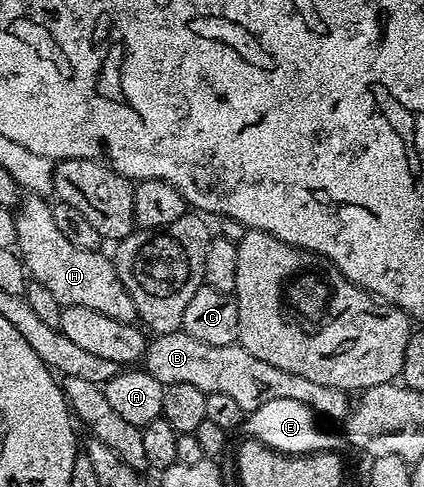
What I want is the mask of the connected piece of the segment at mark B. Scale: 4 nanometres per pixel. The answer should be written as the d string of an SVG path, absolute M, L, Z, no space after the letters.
M181 331L157 334L147 344L144 368L163 387L188 383L198 387L204 394L229 395L235 403L240 403L240 407L247 414L256 407L264 407L264 403L272 403L272 399L296 399L296 403L304 403L309 409L314 410L319 418L330 423L342 423L345 422L352 408L352 401L346 398L349 397L347 390L324 387L324 383L312 383L312 379L304 379L304 375L292 375L292 371L280 371L280 367L272 367L272 363L264 363L264 359L256 359L256 355L248 355L248 351L244 351L244 347L240 344L212 347L212 343L200 343L200 339L192 339L192 335Z

